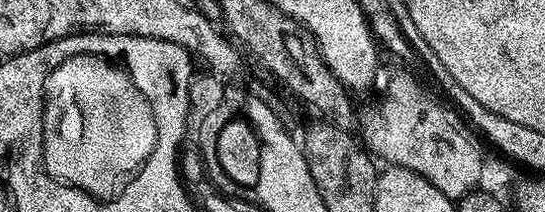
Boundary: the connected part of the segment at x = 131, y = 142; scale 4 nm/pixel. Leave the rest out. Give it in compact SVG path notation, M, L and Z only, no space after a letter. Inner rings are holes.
M92 58L72 59L72 62L65 63L48 79L47 96L50 97L47 111L48 167L87 195L91 191L96 191L96 195L116 195L116 191L128 183L132 167L140 167L140 159L144 159L148 147L152 147L152 115L148 115L144 99L132 91L132 83L128 83L120 71L112 71L112 67L104 67L100 59Z

